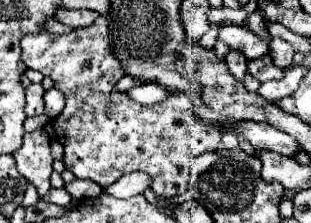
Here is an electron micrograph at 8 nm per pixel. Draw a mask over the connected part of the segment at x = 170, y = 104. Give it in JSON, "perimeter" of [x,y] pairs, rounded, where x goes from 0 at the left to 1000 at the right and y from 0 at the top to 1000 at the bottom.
{"perimeter":[[[315,76],[289,121],[244,130],[212,157],[180,157],[154,139],[129,139],[109,157],[84,157],[64,184],[71,211],[71,274],[84,300],[129,318],[135,336],[161,345],[174,363],[174,390],[193,399],[212,435],[206,498],[167,543],[180,623],[212,650],[212,758],[232,767],[251,803],[283,803],[315,821],[328,848],[360,830],[379,794],[424,776],[424,767],[463,767],[482,785],[489,857],[514,883],[566,883],[585,874],[605,848],[605,731],[617,704],[659,682],[701,668],[711,650],[714,587],[656,561],[624,507],[617,462],[598,417],[553,417],[521,462],[502,462],[489,480],[457,480],[431,462],[405,417],[379,417],[367,399],[373,363],[399,336],[379,265],[354,229],[354,175],[347,175],[347,85]]]}

